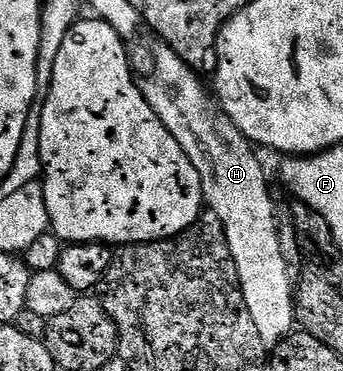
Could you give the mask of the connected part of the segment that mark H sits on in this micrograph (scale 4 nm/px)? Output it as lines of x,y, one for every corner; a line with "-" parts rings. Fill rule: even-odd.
161,43
158,46
153,53
154,73
140,78
141,93
155,115
159,115
163,127
167,127
171,135
175,135
175,143
183,147
195,171
199,171
208,212
219,215
219,223
223,223
227,247
231,247
231,259
235,259
235,267
239,271
243,299
247,299
247,311
251,311
251,319
255,319
255,328
265,346
275,347
295,329
295,283
287,275
287,263
283,263
283,255
279,251
277,206
275,197
269,194
265,169
261,166
260,159
253,154
255,149
251,142
238,129
234,129
228,117
219,111
214,94
201,82
204,80
198,73
190,65
183,63
181,56
169,45

